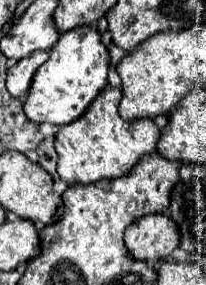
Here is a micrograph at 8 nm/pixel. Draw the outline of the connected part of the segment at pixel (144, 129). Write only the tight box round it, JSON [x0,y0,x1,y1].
[55,86,159,184]

